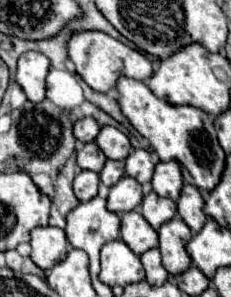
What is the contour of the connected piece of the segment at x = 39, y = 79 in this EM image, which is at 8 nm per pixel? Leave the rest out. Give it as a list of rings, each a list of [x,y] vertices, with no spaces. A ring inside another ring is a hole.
[[[27,51],[19,57],[17,65],[17,83],[23,87],[25,95],[33,103],[45,99],[45,77],[49,73],[49,59],[43,53]]]

